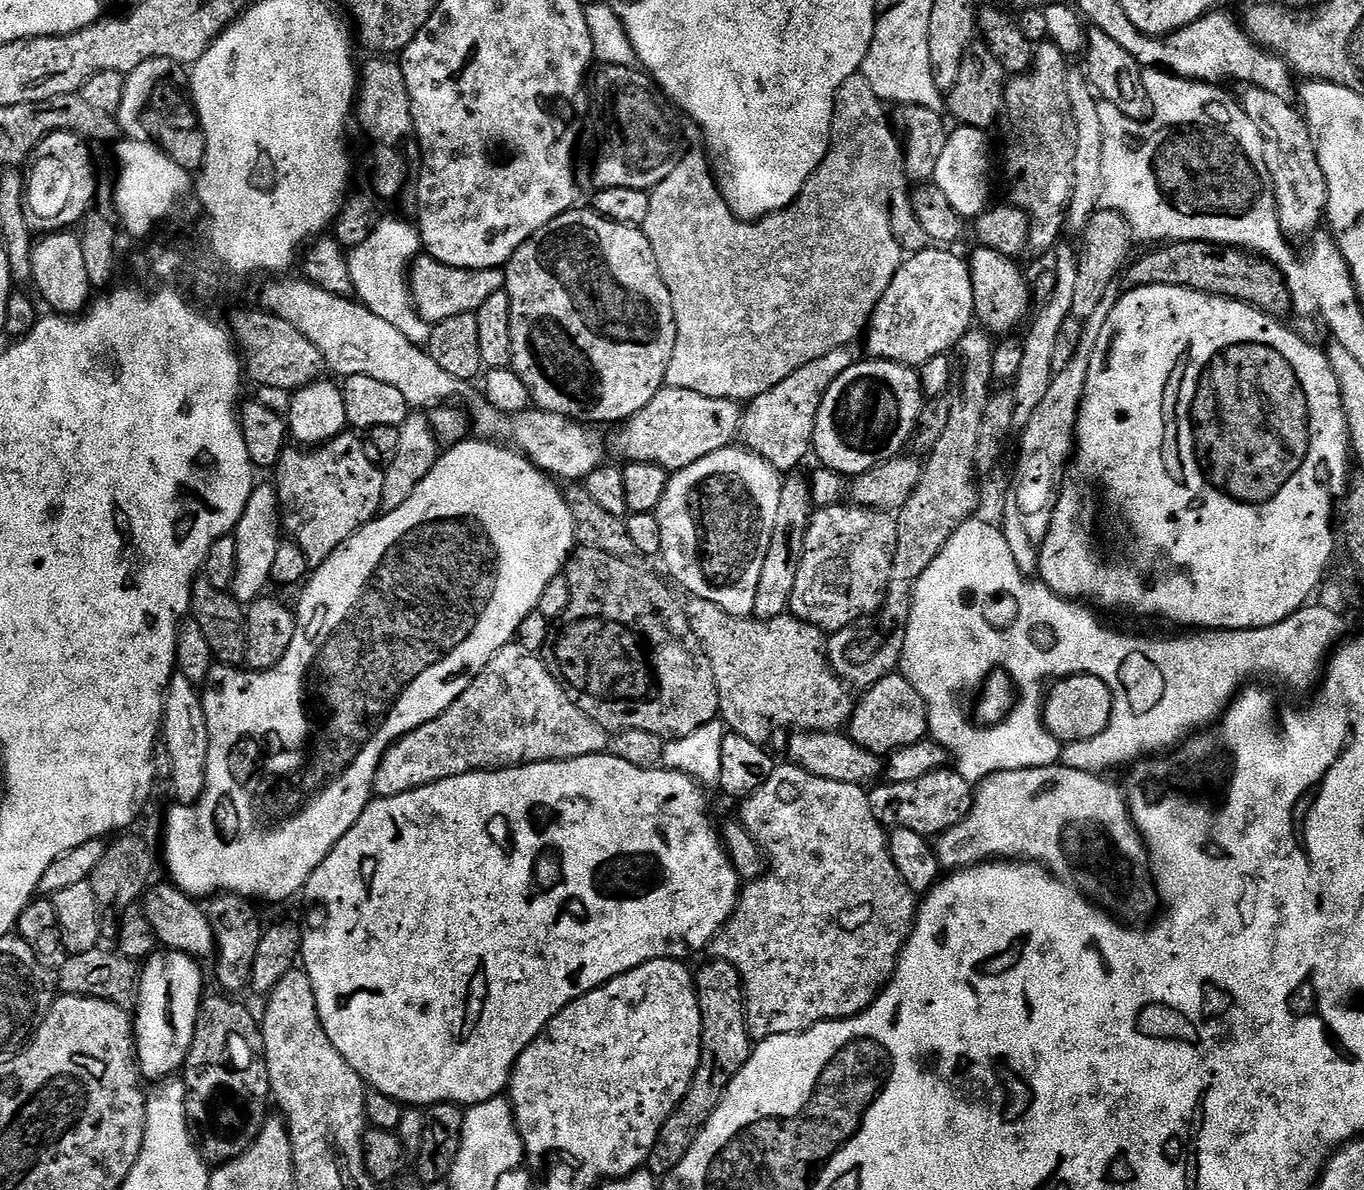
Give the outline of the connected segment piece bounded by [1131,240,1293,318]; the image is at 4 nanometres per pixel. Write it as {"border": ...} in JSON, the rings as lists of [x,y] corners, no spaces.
{"border":[[[1178,240],[1167,246],[1159,247],[1156,261],[1153,264],[1144,264],[1132,272],[1132,284],[1137,288],[1154,286],[1182,286],[1193,288],[1199,292],[1209,292],[1212,296],[1226,296],[1230,300],[1240,300],[1244,304],[1250,304],[1269,316],[1284,318],[1284,315],[1293,311],[1291,290],[1284,278],[1284,274],[1267,258],[1253,254],[1247,250],[1230,248],[1223,244],[1208,244],[1205,240]]]}

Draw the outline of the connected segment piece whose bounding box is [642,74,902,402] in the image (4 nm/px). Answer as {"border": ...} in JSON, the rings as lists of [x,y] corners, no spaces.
{"border":[[[862,74],[846,78],[836,95],[834,106],[834,122],[832,123],[832,144],[828,147],[828,153],[818,170],[806,182],[806,186],[800,191],[799,198],[788,208],[781,212],[775,212],[764,216],[760,220],[743,220],[732,212],[727,201],[724,200],[720,186],[713,175],[714,168],[710,163],[707,151],[688,152],[684,157],[673,163],[670,174],[658,182],[656,188],[650,192],[650,210],[646,214],[642,225],[644,237],[650,242],[654,250],[654,258],[658,262],[658,270],[662,274],[662,282],[666,282],[666,290],[670,290],[670,302],[674,306],[674,318],[676,319],[676,345],[672,361],[668,367],[667,387],[681,388],[682,390],[694,390],[694,394],[706,394],[710,398],[726,398],[737,402],[753,400],[758,394],[766,394],[782,378],[790,378],[794,370],[802,370],[814,358],[822,358],[822,354],[830,354],[830,350],[847,348],[856,339],[861,339],[862,333],[867,329],[869,320],[876,304],[886,294],[890,282],[902,263],[902,249],[894,238],[894,230],[890,226],[890,214],[892,213],[892,171],[896,164],[902,160],[902,144],[892,133],[888,125],[888,116],[884,113],[885,101],[874,94],[870,82]]]}

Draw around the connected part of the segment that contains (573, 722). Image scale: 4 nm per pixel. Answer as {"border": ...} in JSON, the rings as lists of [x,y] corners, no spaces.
{"border":[[[513,642],[494,654],[484,671],[473,678],[471,686],[441,716],[418,726],[388,747],[376,772],[374,792],[377,797],[397,796],[467,772],[491,772],[494,768],[517,768],[520,764],[537,764],[547,760],[599,756],[607,749],[609,739],[606,729],[590,719],[568,697],[544,665],[543,659],[518,642]]]}

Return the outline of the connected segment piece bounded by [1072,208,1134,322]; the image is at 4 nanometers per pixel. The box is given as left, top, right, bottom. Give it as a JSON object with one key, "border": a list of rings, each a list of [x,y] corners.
{"border":[[[1105,208],[1099,209],[1088,220],[1081,236],[1082,250],[1077,259],[1079,293],[1074,298],[1072,315],[1083,322],[1092,315],[1108,286],[1117,279],[1116,274],[1126,260],[1134,237],[1128,220],[1120,212]]]}

